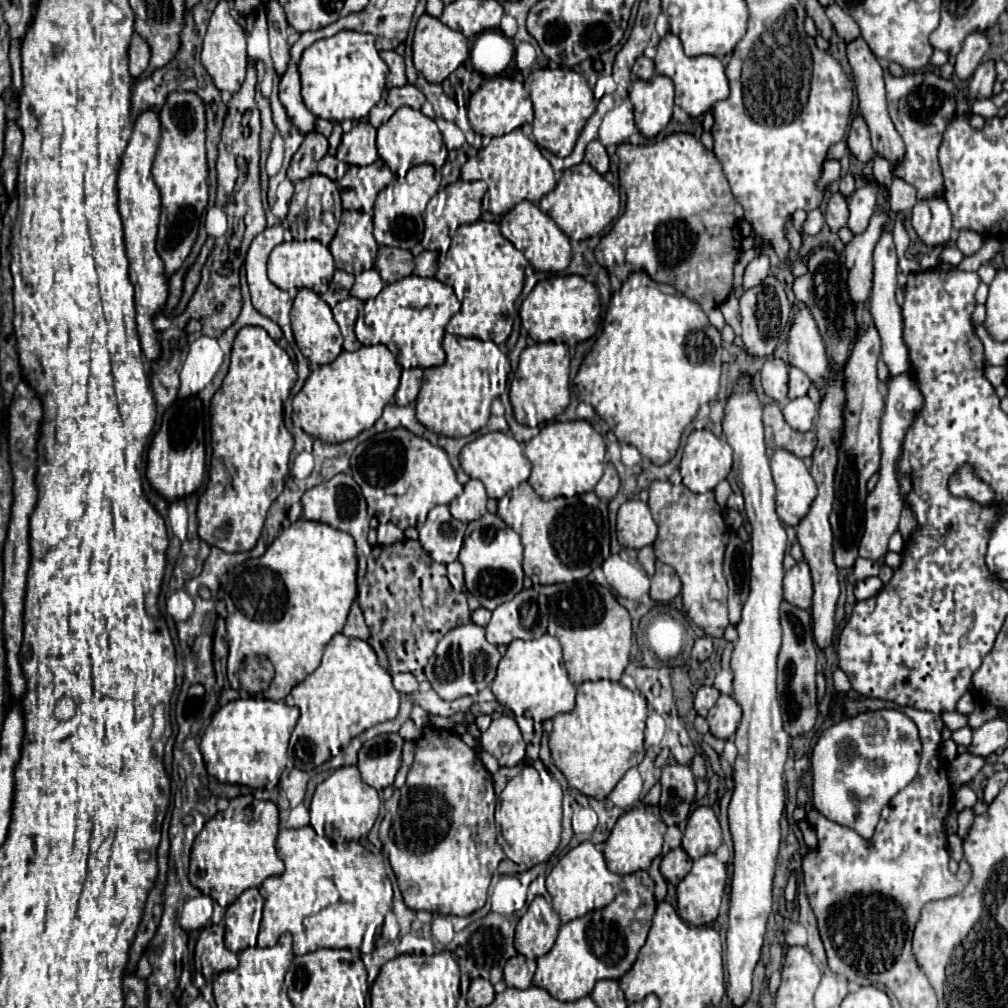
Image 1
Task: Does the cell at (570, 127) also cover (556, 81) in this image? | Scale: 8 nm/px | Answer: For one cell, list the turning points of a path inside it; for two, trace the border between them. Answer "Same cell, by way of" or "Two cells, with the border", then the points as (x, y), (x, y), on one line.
Same cell, by way of (577, 124), (571, 109), (549, 90)

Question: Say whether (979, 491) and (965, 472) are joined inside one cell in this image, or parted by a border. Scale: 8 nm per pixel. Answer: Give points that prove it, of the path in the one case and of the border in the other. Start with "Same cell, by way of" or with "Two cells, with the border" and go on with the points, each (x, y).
Same cell, by way of (969, 483)

